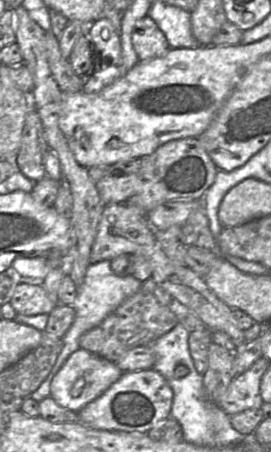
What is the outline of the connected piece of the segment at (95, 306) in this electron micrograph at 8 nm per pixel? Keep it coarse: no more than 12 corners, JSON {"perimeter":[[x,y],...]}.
{"perimeter":[[110,260],[90,264],[71,305],[76,317],[47,378],[29,397],[49,397],[52,380],[99,325],[143,282],[117,276]]}

